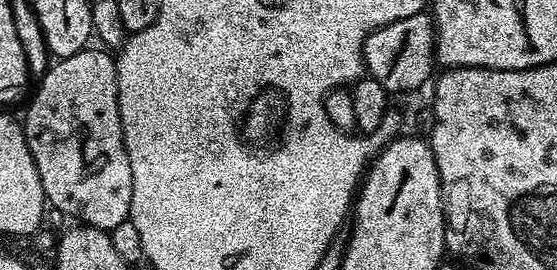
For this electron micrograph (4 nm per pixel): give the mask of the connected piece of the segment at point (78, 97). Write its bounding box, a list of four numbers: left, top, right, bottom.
[22,47,133,231]

